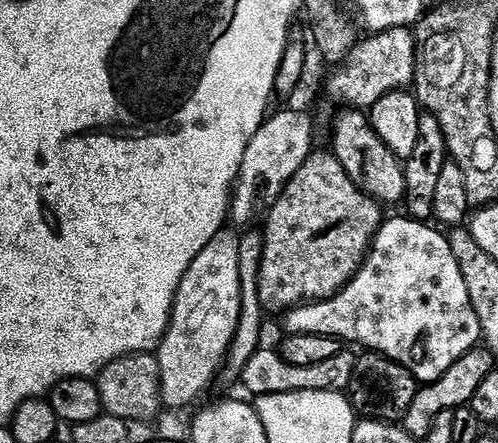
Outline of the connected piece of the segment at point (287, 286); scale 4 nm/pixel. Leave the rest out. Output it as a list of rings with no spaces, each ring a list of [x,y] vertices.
[[[315,151],[296,170],[296,174],[282,189],[274,209],[270,212],[270,221],[264,227],[262,243],[262,270],[258,275],[260,302],[267,313],[285,313],[297,308],[299,304],[313,304],[327,300],[342,291],[361,268],[371,251],[374,235],[384,219],[383,205],[355,183],[346,173],[333,151]]]

